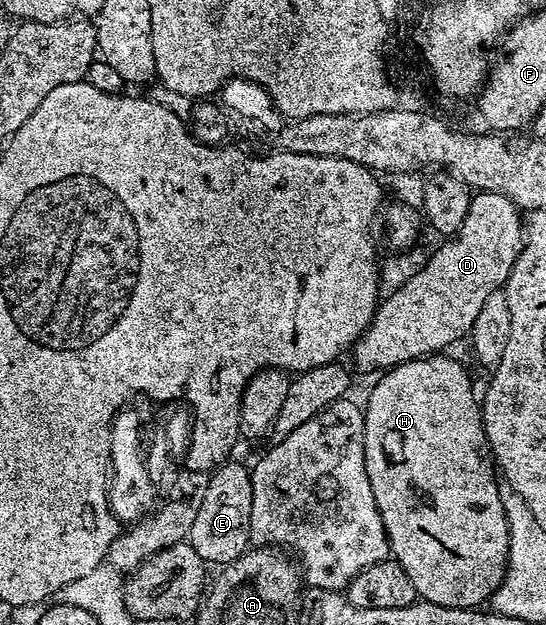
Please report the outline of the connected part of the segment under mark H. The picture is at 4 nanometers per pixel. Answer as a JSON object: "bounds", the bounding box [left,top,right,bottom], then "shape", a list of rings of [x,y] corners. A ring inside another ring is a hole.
{"bounds":[364,352,507,608],"shape":[[[439,352],[436,354],[428,354],[421,358],[413,358],[407,362],[401,362],[399,366],[392,366],[389,370],[385,371],[381,375],[382,378],[374,387],[370,390],[370,395],[367,396],[366,402],[364,401],[364,460],[366,461],[366,471],[368,472],[368,480],[372,484],[372,492],[376,496],[376,504],[380,508],[382,513],[382,519],[384,520],[384,528],[386,529],[386,535],[390,541],[390,552],[393,558],[400,563],[404,568],[404,572],[408,572],[408,580],[412,580],[412,584],[416,588],[418,598],[423,602],[435,602],[441,606],[447,604],[457,604],[465,606],[467,608],[477,607],[479,604],[485,603],[489,599],[493,590],[497,586],[497,582],[502,578],[502,571],[506,569],[506,550],[507,550],[507,524],[506,513],[504,512],[499,498],[499,483],[496,481],[496,470],[492,465],[492,459],[490,456],[490,447],[486,445],[486,433],[484,432],[484,424],[482,423],[482,412],[480,409],[479,399],[474,398],[474,390],[470,387],[470,374],[457,362],[454,358],[449,358],[449,353]]]}

